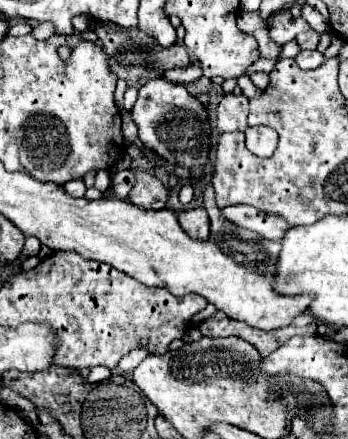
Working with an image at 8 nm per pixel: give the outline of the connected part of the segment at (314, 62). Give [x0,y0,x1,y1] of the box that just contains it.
[294,50,326,70]

